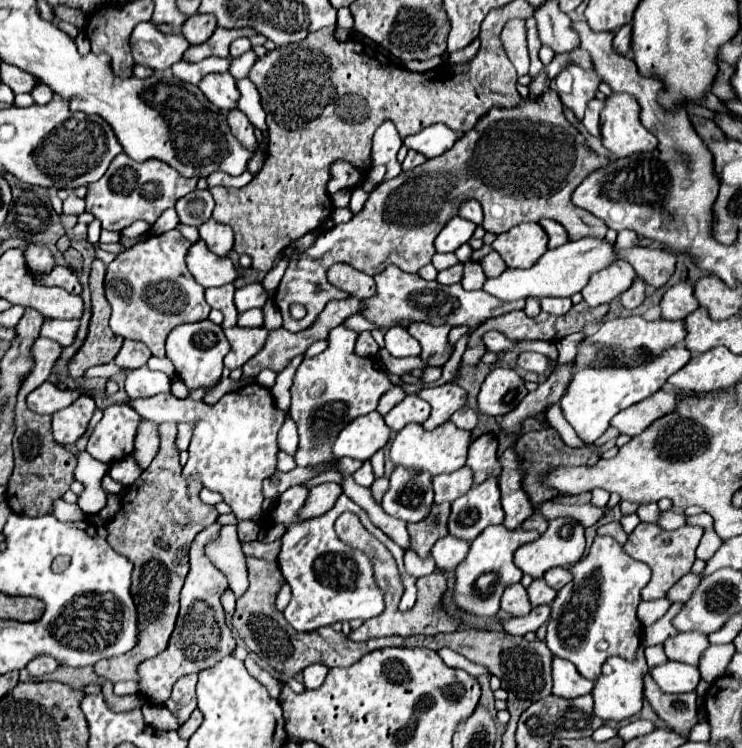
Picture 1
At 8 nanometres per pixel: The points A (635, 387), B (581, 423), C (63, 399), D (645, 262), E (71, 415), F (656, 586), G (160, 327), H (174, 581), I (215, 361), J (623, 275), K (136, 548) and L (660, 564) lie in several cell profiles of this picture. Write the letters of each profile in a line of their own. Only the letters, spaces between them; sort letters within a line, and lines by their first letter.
A B
C
D
E
F L
G
H K
I
J

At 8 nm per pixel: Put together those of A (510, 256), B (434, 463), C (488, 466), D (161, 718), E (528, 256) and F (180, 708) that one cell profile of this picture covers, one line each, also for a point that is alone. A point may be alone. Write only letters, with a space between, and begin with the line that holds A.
A E
B
C
D
F

